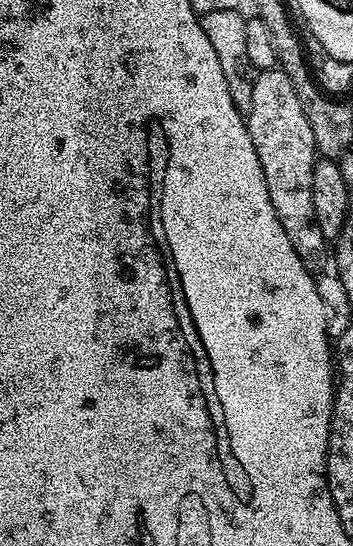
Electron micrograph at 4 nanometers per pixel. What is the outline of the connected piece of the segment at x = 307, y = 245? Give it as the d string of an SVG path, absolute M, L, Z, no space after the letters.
M278 67L256 72L253 83L253 107L245 115L247 130L253 139L257 159L261 159L261 171L265 175L265 187L269 187L269 199L273 199L273 211L293 243L293 251L301 255L305 267L318 270L323 252L328 252L329 242L321 235L317 219L313 215L313 167L317 160L313 130L301 111L300 100L293 91L285 71Z

